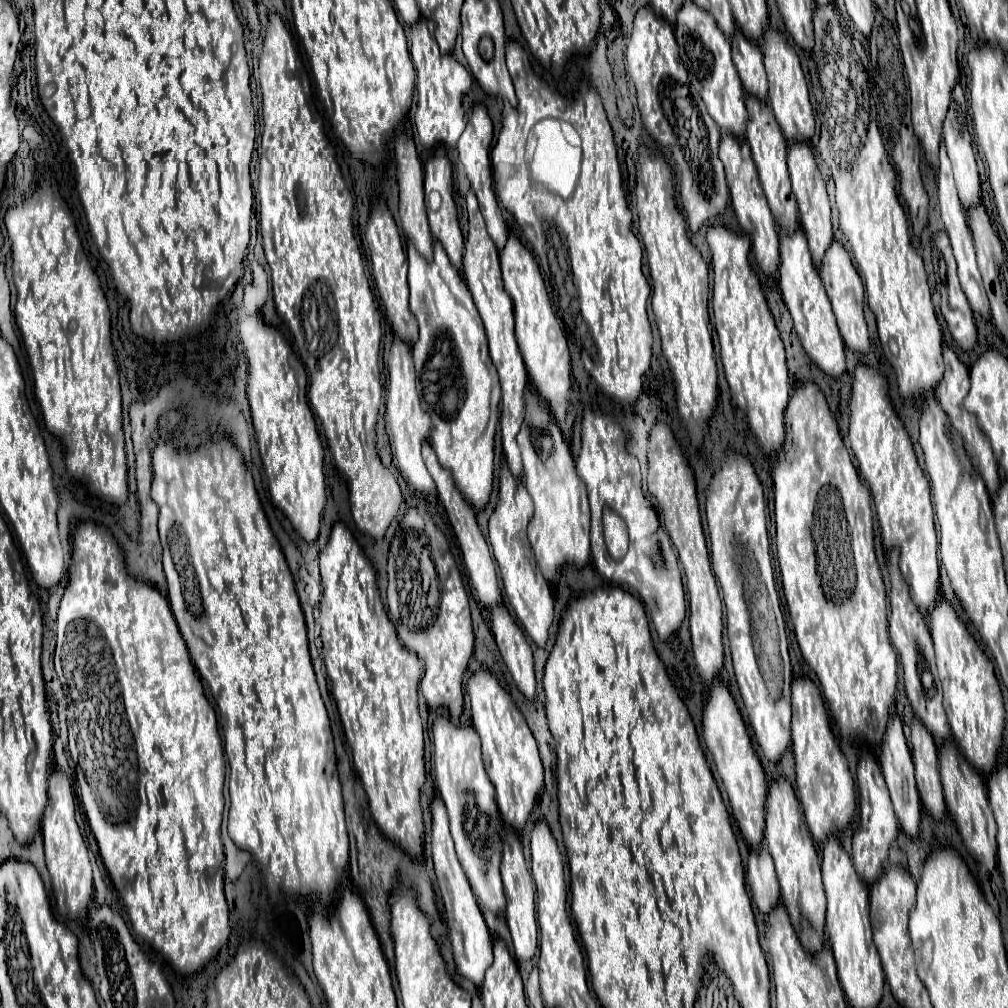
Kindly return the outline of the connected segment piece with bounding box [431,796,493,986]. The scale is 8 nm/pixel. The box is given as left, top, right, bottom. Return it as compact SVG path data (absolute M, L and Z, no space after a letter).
M435 796L431 802L431 816L433 816L433 864L435 864L435 876L441 890L441 898L445 904L445 920L449 928L449 938L453 944L455 964L457 972L465 978L469 978L475 986L481 986L485 970L493 964L491 954L491 934L487 930L487 924L481 916L481 910L475 902L473 890L465 878L465 872L459 864L459 858L455 854L453 838L449 832L449 816L445 810L445 802L441 802L441 796Z

